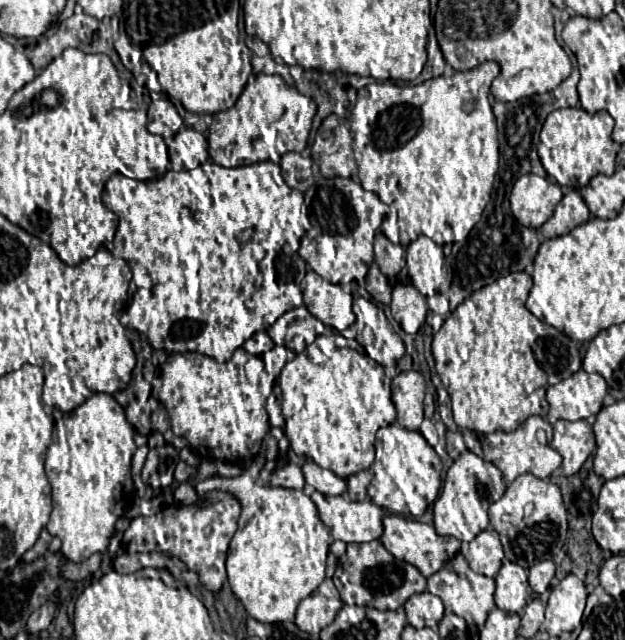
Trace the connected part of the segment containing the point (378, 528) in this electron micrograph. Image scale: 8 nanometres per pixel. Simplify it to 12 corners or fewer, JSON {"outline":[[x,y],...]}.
{"outline":[[310,495],[334,539],[382,537],[384,509],[344,495]]}

